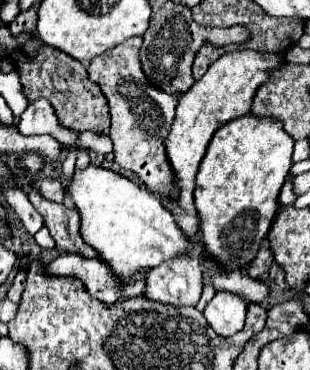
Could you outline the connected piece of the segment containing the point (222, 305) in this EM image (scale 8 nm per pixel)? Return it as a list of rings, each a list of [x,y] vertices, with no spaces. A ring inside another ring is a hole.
[[[216,293],[206,305],[204,317],[218,335],[230,337],[244,327],[246,303],[232,293]]]

